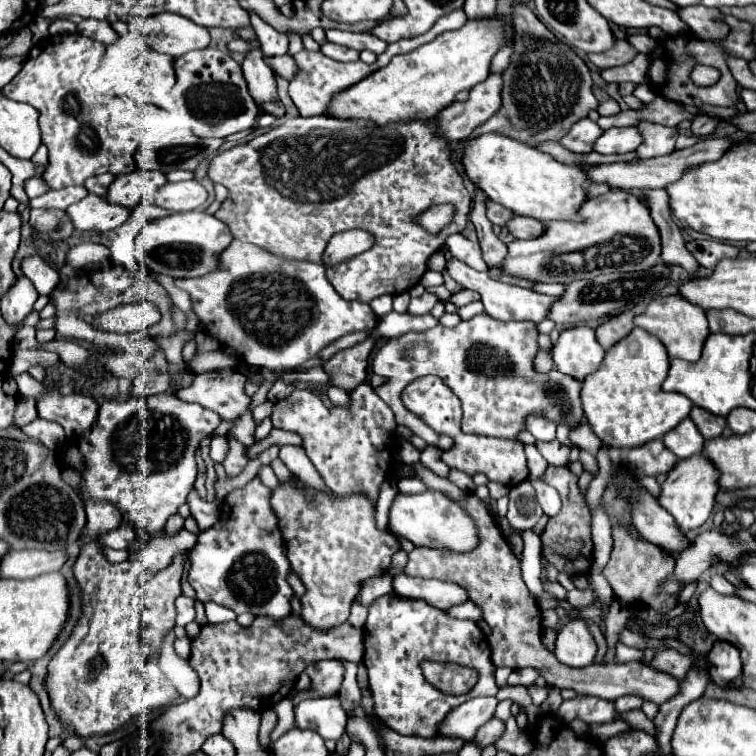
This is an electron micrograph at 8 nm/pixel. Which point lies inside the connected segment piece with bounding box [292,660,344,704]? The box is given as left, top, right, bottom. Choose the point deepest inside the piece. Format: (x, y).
(326, 675)

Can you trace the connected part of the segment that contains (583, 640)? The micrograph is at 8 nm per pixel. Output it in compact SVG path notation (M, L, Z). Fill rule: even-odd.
M574 620L566 624L556 638L554 656L572 668L588 666L596 656L596 642L586 628L584 620Z

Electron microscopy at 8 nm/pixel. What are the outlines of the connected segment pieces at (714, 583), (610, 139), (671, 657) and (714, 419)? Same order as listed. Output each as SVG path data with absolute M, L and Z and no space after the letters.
M712 576L710 586L712 586L718 594L736 594L736 588L734 588L724 576Z
M610 128L598 138L596 152L600 154L626 154L636 152L636 148L642 144L642 134L636 128Z
M670 649L662 651L661 654L660 652L655 654L651 662L647 662L644 659L642 663L658 671L666 672L681 681L686 677L687 672L694 668L695 661L695 657L684 656L678 651Z
M692 406L690 418L692 418L692 422L696 424L696 428L700 430L700 434L702 434L706 440L720 436L722 430L726 428L726 420L724 420L722 416L710 414L708 410L702 410L700 406Z

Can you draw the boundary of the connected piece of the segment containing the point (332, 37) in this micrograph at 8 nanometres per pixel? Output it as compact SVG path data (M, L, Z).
M329 29L328 32L326 32L326 38L328 38L330 42L336 42L336 44L346 44L346 46L358 50L358 52L362 52L362 50L372 50L374 54L382 54L382 52L386 50L386 46L388 46L384 40L380 40L380 38L376 38L376 36L368 34L368 32L358 32L358 34L354 34L354 32L339 29Z

